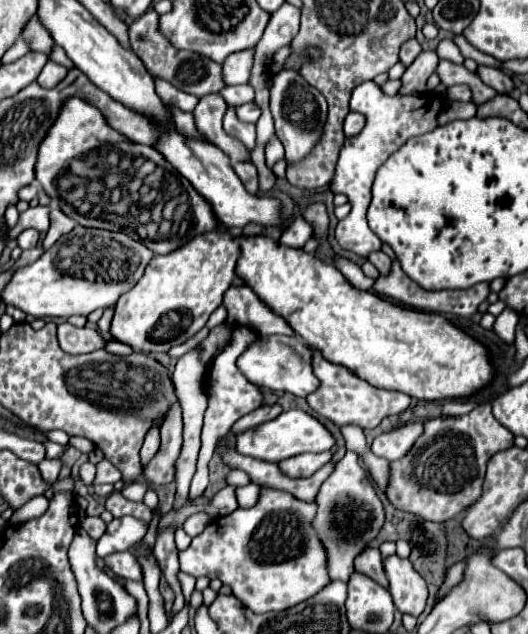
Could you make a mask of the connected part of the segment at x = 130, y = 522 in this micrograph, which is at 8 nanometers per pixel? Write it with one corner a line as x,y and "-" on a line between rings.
120,517
108,523
106,533
98,539
96,554
105,558
107,555
128,550
146,535
146,525
134,517

